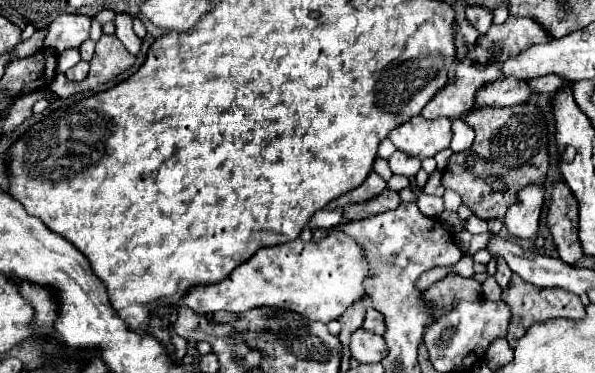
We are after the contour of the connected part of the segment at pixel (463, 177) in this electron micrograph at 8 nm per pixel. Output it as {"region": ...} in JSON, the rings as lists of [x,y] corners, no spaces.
{"region":[[[534,101],[500,109],[472,109],[464,121],[476,131],[476,139],[470,149],[450,157],[442,185],[456,191],[478,219],[504,219],[506,209],[518,201],[520,189],[530,181],[546,181],[546,121]]]}

